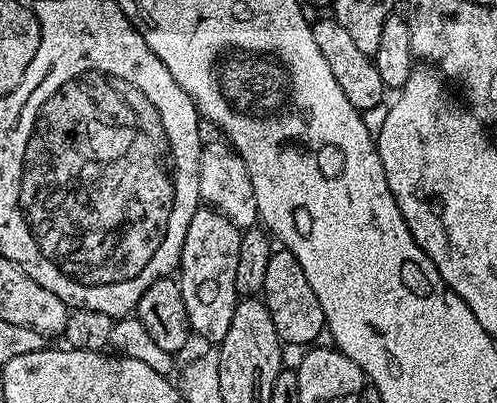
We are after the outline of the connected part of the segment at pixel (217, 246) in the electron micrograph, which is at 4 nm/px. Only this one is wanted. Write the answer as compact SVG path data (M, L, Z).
M200 207L193 219L189 219L189 231L185 231L185 243L181 247L177 270L181 299L185 299L185 311L189 315L192 334L208 341L211 347L218 346L225 339L233 319L237 300L237 255L241 252L242 238L239 228L210 207Z

